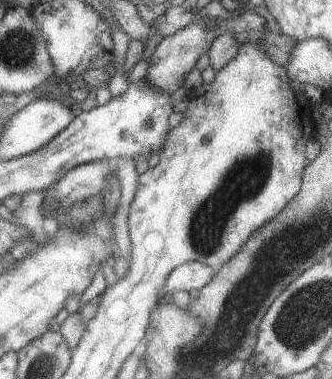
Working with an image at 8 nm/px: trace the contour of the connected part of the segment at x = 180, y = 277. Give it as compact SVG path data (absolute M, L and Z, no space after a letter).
M199 262L180 265L169 276L165 292L183 290L185 292L202 290L215 277L216 271Z

